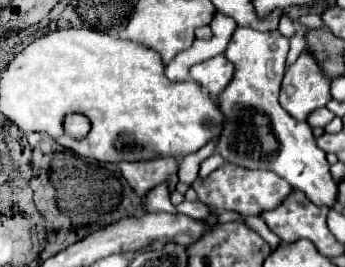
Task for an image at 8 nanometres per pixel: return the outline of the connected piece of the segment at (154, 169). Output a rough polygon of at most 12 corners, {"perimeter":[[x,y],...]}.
{"perimeter":[[177,160],[119,162],[129,186],[145,196],[153,184],[177,184]]}

